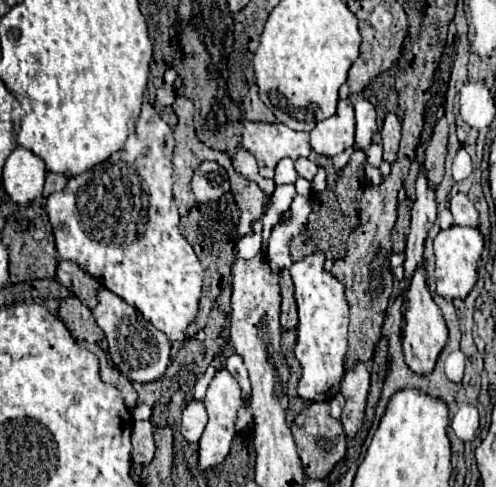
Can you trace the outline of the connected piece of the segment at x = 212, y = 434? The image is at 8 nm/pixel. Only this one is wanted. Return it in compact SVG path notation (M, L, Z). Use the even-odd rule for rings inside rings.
M226 369L220 371L212 379L208 393L206 393L206 399L204 399L206 411L208 411L208 425L206 425L200 441L198 441L198 469L200 471L208 471L226 459L230 445L232 445L232 439L236 435L234 421L236 421L236 413L240 409L240 401L242 401L242 393L240 393L238 383L234 381L234 377Z

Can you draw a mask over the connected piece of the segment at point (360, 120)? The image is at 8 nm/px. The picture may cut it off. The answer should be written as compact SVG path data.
M358 97L354 101L354 109L356 109L356 147L366 149L372 141L372 135L378 129L376 127L376 111L362 97Z

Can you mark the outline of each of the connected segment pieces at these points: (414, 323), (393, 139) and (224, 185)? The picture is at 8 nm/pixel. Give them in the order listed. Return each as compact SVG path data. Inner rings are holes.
M418 267L410 279L410 287L406 293L406 311L404 311L404 327L402 327L402 343L404 357L412 371L424 375L434 369L434 363L448 339L448 329L442 317L440 307L434 303L428 285L426 285L426 269Z
M394 113L386 115L380 135L382 135L382 145L384 145L384 161L392 163L396 159L398 143L400 143L400 119Z
M202 161L194 171L192 191L198 203L220 199L224 193L230 191L226 169L214 161Z

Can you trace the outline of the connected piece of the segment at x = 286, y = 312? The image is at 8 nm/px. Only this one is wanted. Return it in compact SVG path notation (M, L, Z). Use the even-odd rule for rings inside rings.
M288 269L280 273L280 289L282 289L282 315L280 315L280 329L290 331L298 325L296 315L296 301L294 301L294 283L290 279Z

